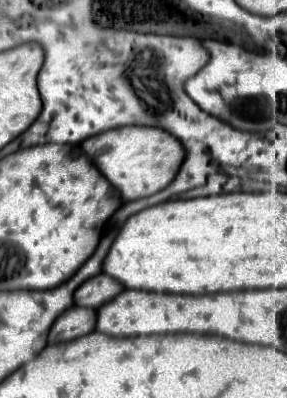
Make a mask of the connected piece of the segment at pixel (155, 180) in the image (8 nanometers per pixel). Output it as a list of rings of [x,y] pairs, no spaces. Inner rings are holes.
[[[137,125],[89,137],[81,143],[81,149],[99,169],[99,173],[121,193],[123,201],[143,199],[159,189],[165,189],[183,161],[183,147],[179,141],[175,141],[175,137],[163,133],[163,129]]]

